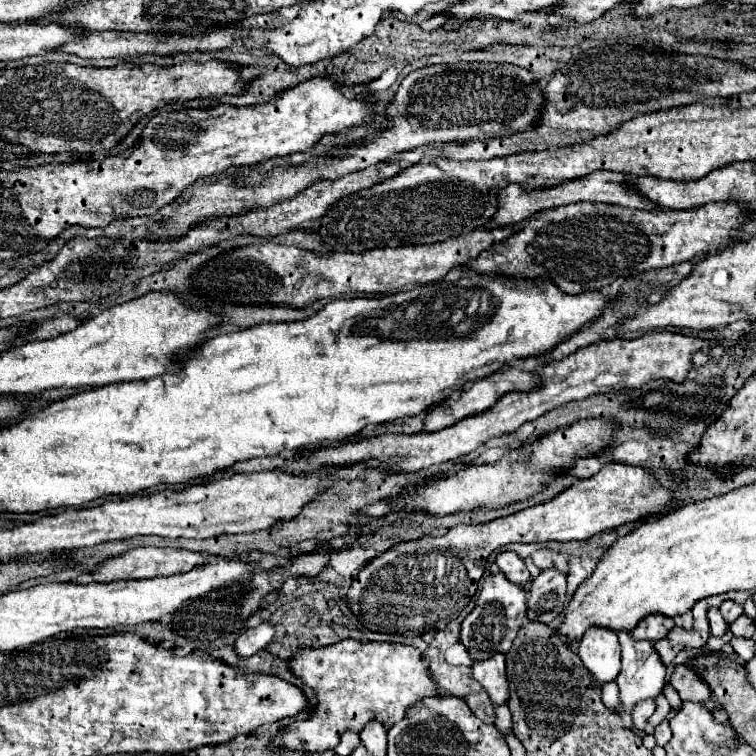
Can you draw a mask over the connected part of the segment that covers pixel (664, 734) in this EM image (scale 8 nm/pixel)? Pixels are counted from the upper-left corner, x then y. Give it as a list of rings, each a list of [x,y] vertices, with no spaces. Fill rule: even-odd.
[[[663,721],[663,723],[661,723],[657,729],[655,729],[653,736],[659,747],[663,747],[663,745],[665,745],[665,743],[671,739],[671,729],[667,727],[667,721]]]

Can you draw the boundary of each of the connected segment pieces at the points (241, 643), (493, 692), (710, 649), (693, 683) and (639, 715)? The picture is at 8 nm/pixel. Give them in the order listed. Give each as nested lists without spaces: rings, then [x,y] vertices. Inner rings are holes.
[[[261,623],[257,627],[251,627],[243,635],[237,637],[237,641],[235,641],[235,653],[239,657],[243,657],[243,659],[251,657],[257,651],[265,649],[267,643],[273,639],[273,635],[275,635],[275,629],[269,623]]]
[[[497,653],[487,661],[475,661],[473,677],[487,691],[493,705],[507,703],[509,689],[507,689],[507,677],[505,677],[505,655]]]
[[[729,631],[723,639],[719,639],[719,637],[715,639],[715,637],[711,637],[711,639],[707,641],[707,645],[705,645],[705,653],[715,653],[715,651],[719,651],[725,643],[729,643],[729,641],[731,641],[731,637],[733,637],[733,633],[731,633],[731,631]]]
[[[679,665],[675,667],[671,681],[669,681],[681,699],[685,701],[693,701],[693,703],[705,703],[711,697],[711,689],[709,685],[695,673],[691,671],[687,665]]]
[[[639,701],[637,709],[633,709],[633,715],[631,715],[633,717],[633,725],[637,729],[643,729],[647,719],[653,715],[653,711],[655,711],[655,701]]]

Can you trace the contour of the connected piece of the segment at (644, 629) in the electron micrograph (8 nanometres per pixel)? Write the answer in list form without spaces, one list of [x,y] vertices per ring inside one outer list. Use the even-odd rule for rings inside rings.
[[[653,615],[653,617],[645,617],[645,621],[641,621],[631,633],[633,637],[637,637],[639,641],[659,641],[661,637],[665,637],[665,633],[669,629],[673,629],[673,619],[669,617],[661,617],[661,615]]]

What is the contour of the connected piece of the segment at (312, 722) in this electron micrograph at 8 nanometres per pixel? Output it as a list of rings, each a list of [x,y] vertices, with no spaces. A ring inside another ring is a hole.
[[[345,639],[319,649],[305,647],[293,653],[289,671],[315,691],[317,705],[311,719],[295,721],[279,731],[273,745],[299,753],[323,753],[333,749],[343,731],[361,731],[371,719],[377,719],[389,729],[403,719],[413,703],[437,695],[437,685],[429,679],[431,675],[421,659],[421,651],[401,643],[361,643]]]

